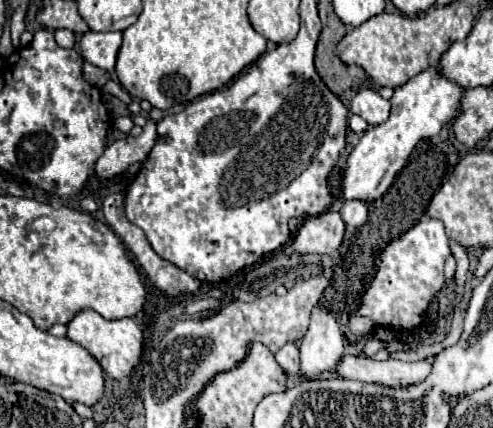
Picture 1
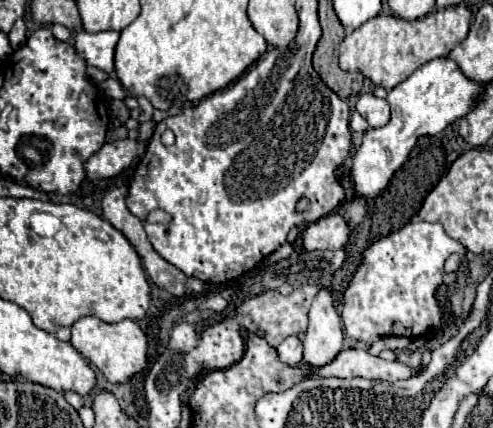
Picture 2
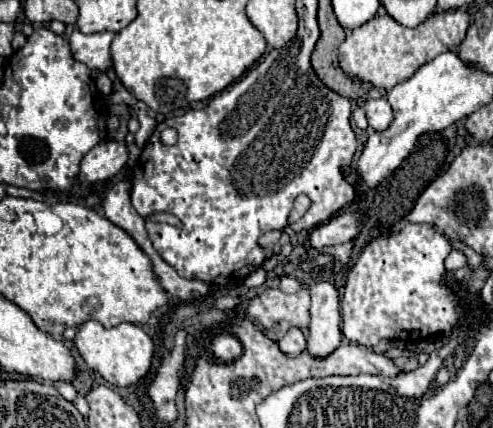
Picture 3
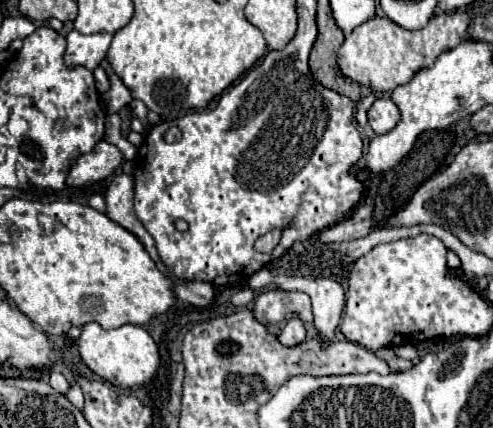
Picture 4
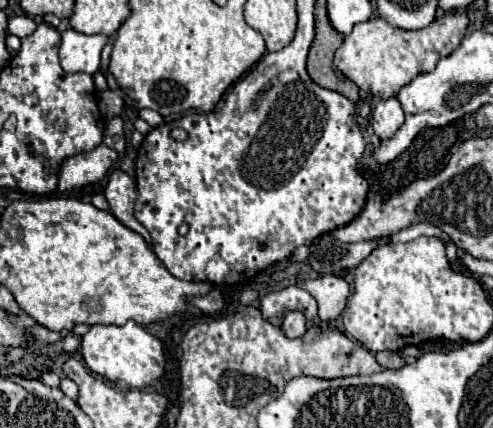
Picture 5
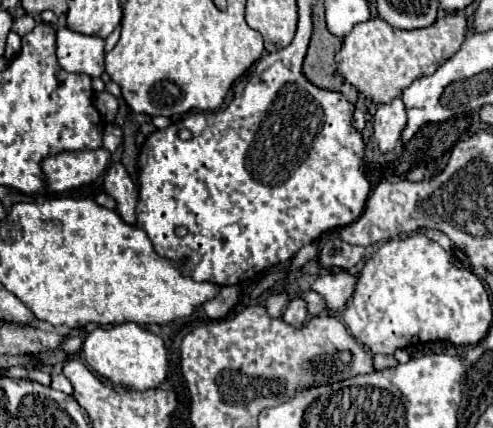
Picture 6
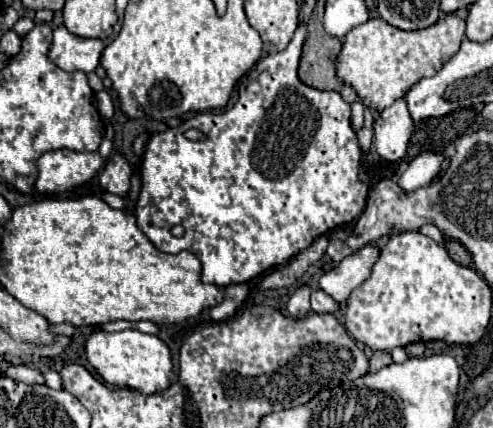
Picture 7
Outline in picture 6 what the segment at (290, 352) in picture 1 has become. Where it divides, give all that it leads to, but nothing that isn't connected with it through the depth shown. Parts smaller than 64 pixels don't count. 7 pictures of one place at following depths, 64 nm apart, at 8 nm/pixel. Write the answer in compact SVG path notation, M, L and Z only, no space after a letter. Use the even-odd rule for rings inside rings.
M292 300L290 306L286 308L282 320L286 324L292 324L294 328L302 328L306 320L306 302L304 300Z

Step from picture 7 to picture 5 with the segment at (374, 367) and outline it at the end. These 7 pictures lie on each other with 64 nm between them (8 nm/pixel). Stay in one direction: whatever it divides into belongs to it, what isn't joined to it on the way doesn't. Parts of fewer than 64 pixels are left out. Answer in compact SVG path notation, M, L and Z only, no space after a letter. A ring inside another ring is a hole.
M388 350L378 352L378 354L376 354L376 360L378 360L384 368L390 368L390 370L400 370L402 366L406 366L404 358L402 358L398 352L388 352Z

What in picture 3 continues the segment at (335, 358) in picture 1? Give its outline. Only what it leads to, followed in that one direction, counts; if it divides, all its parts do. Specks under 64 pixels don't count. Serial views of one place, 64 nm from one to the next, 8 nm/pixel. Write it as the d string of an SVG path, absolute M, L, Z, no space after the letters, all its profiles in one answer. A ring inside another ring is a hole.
M318 282L308 286L312 294L310 306L310 328L306 350L316 358L330 356L342 344L338 290L330 282Z

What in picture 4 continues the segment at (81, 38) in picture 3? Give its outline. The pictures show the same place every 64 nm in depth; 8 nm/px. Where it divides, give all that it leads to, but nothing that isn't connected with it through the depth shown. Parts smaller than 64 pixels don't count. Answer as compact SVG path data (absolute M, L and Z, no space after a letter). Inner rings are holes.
M70 30L66 36L66 66L84 66L88 70L96 70L102 62L102 58L108 52L108 46L112 42L112 34L98 32L98 34L80 34L76 30Z

